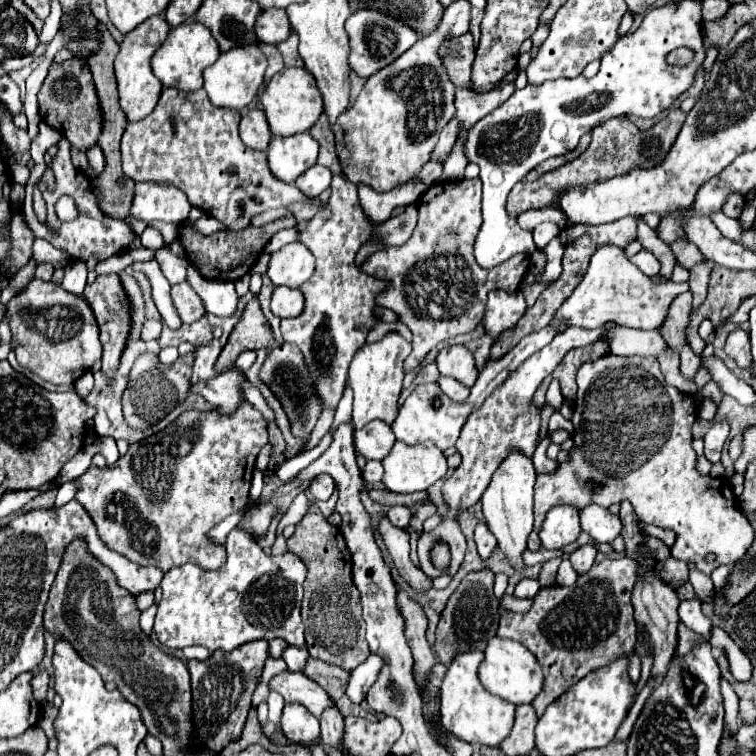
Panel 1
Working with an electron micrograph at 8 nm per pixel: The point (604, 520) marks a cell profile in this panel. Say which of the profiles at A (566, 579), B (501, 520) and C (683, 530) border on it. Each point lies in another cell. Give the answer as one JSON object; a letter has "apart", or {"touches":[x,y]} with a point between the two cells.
{"A":"apart","B":"apart","C":{"touches":[595,504]}}

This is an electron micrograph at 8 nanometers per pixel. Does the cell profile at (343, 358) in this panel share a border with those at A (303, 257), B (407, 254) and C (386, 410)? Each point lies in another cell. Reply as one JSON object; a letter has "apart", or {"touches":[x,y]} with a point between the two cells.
{"A":{"touches":[313,258]},"B":{"touches":[380,279]},"C":{"touches":[350,362]}}

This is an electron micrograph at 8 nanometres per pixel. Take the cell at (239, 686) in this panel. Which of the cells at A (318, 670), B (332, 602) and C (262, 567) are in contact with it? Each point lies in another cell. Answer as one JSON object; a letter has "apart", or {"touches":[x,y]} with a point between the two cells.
{"A":"apart","B":"apart","C":{"touches":[239,646]}}

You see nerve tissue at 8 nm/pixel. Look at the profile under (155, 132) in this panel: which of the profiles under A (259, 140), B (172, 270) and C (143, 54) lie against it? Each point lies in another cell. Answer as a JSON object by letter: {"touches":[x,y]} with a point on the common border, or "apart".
{"A":{"touches":[244,142]},"B":"apart","C":{"touches":[151,111]}}

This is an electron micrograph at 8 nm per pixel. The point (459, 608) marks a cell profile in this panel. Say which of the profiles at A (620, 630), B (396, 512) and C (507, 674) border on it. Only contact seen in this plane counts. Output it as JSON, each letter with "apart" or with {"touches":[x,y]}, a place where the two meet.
{"A":{"touches":[498,622]},"B":"apart","C":{"touches":[488,642]}}

